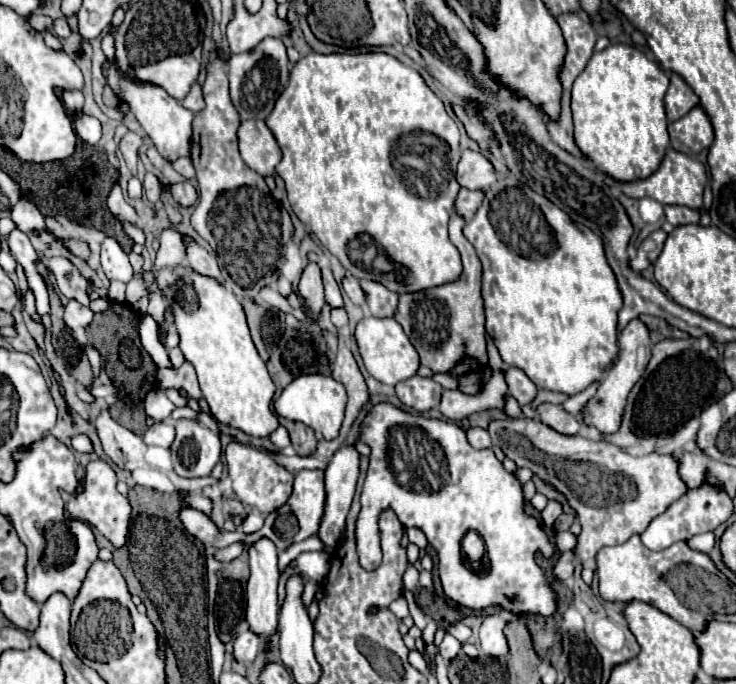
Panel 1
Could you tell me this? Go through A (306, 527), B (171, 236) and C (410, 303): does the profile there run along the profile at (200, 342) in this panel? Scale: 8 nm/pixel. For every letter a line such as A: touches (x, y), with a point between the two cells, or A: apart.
A: apart
B: touches (167, 267)
C: apart

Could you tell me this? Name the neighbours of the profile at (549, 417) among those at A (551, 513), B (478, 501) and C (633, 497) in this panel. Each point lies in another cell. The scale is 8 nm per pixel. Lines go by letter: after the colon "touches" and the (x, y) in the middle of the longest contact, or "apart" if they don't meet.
A: apart
B: apart
C: touches (557, 430)

